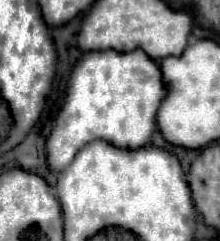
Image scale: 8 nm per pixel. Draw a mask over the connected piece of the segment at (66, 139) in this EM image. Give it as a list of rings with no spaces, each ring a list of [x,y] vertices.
[[[141,49],[129,53],[93,51],[75,65],[65,103],[57,115],[55,127],[45,143],[47,165],[51,171],[63,171],[77,151],[93,139],[121,145],[121,149],[141,149],[155,129],[155,113],[165,97],[159,65]]]

